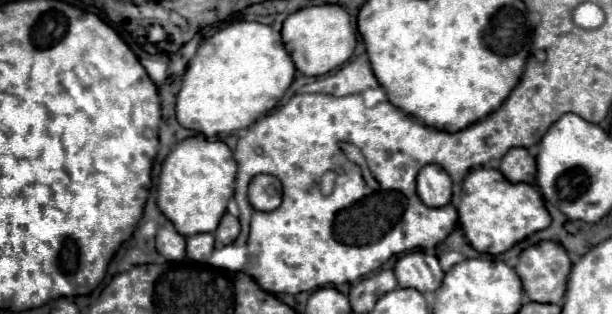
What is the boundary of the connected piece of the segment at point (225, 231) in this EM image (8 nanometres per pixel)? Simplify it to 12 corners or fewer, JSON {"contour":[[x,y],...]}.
{"contour":[[226,212],[214,232],[215,247],[240,234],[238,218]]}

